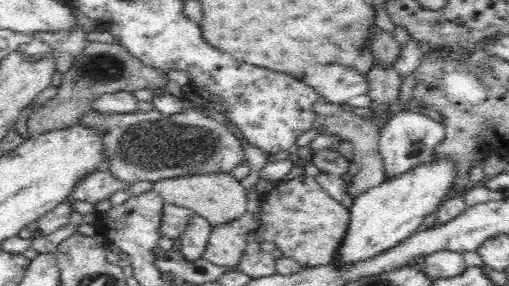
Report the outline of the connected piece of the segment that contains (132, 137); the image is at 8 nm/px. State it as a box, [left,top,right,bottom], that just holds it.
[79,109,246,184]

